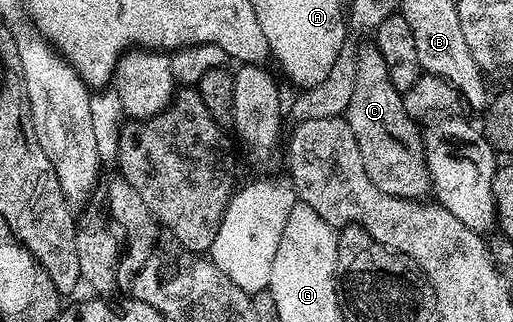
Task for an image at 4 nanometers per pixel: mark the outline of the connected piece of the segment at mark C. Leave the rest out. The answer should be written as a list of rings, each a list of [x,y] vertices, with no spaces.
[[[359,44],[356,52],[356,87],[352,90],[352,100],[348,102],[344,116],[348,127],[352,127],[352,135],[356,135],[356,147],[360,147],[364,171],[368,171],[368,179],[388,195],[409,201],[429,198],[432,182],[423,130],[418,130],[419,122],[404,111],[402,94],[392,87],[384,55],[380,55],[377,44]]]

